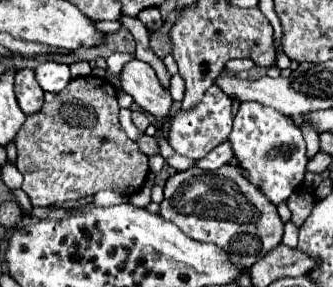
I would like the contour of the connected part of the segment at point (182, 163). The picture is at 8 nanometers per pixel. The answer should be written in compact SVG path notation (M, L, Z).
M175 153L175 155L171 155L169 159L165 159L165 163L169 165L169 167L173 167L175 171L183 171L183 169L187 169L187 167L193 167L193 159L187 159L187 157L183 157L183 155L179 155L179 153Z

